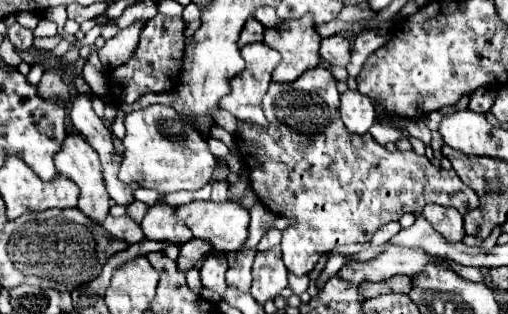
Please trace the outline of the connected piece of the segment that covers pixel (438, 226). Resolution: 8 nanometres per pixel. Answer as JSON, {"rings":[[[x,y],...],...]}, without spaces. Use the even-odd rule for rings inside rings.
{"rings":[[[426,204],[424,210],[422,210],[422,216],[448,242],[460,242],[466,236],[462,214],[454,212],[454,208],[442,208],[438,204]]]}

